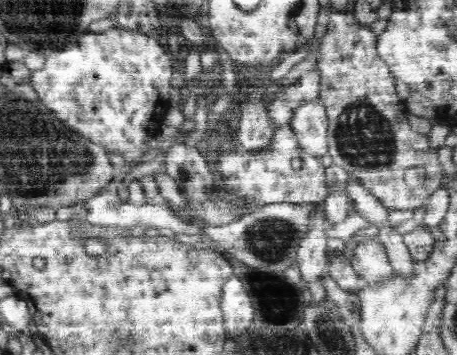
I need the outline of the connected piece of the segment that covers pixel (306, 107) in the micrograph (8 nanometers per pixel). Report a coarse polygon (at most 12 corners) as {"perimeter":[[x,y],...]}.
{"perimeter":[[323,104],[295,108],[291,129],[315,159],[329,153]]}

